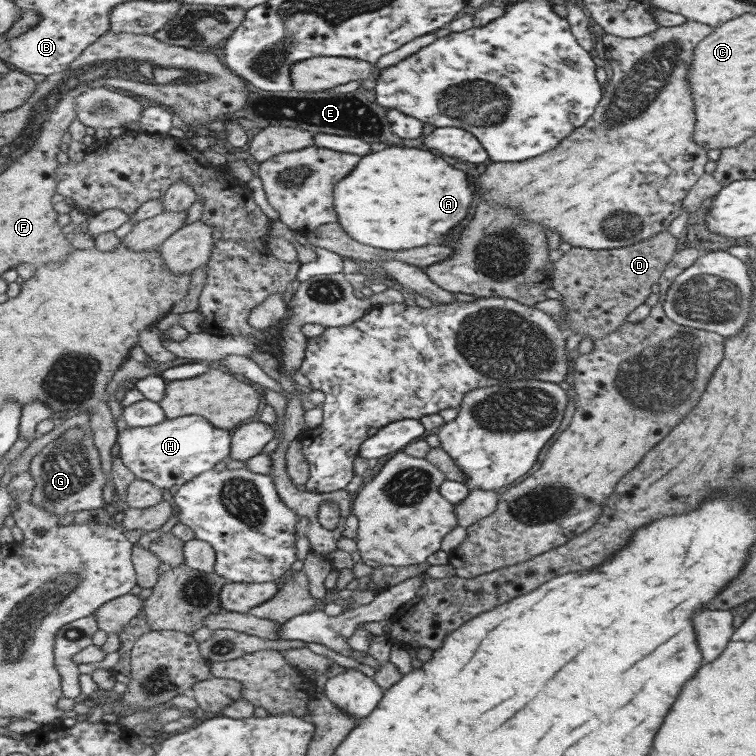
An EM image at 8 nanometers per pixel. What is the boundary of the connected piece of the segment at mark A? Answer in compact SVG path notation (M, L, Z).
M387 148L363 157L357 172L336 187L336 209L345 232L363 244L403 251L435 244L469 216L475 190L465 170L417 148Z

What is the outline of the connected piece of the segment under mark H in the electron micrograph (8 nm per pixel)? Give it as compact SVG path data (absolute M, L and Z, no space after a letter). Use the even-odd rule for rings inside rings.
M199 415L182 416L176 419L167 419L161 424L145 427L127 427L118 433L117 444L119 454L123 463L135 473L137 479L151 481L159 488L171 488L177 484L179 487L195 479L199 474L203 474L217 466L221 460L225 460L231 454L231 432L227 429L219 428L207 418Z

